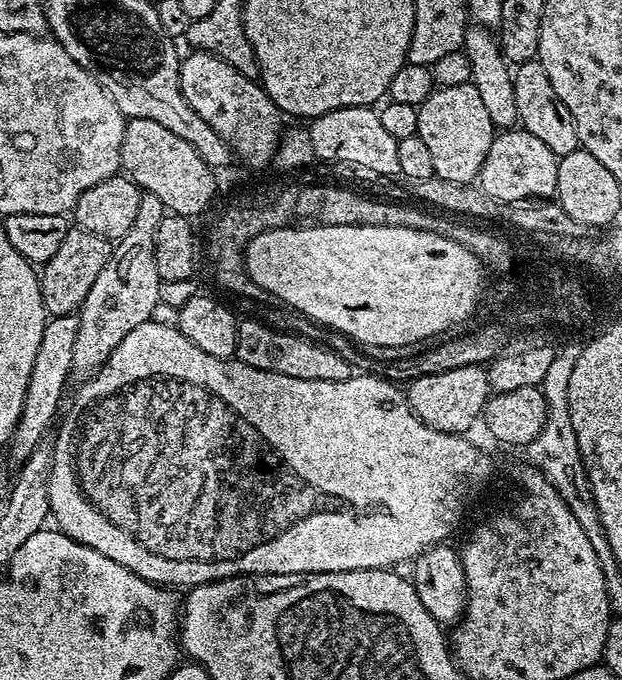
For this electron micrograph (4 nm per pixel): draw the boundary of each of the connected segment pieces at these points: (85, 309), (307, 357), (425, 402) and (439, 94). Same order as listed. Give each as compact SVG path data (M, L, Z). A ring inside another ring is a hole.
M144 192L138 206L138 218L134 218L134 226L126 230L122 239L115 241L111 258L106 266L102 266L102 274L98 274L94 286L90 286L90 294L86 294L78 313L78 338L74 338L72 366L77 373L95 373L96 369L108 361L110 354L114 354L130 330L152 320L152 312L162 300L162 281L158 274L158 262L154 262L154 238L165 214L164 203L158 194Z
M241 319L236 325L236 354L235 359L246 366L254 366L258 370L277 372L290 378L317 380L318 382L342 382L354 374L354 368L346 358L340 356L334 347L323 348L315 339L295 335L283 331L279 327L271 328L260 320Z
M481 365L463 366L448 373L422 375L412 380L407 387L408 405L422 423L439 432L457 434L471 433L471 428L481 419L490 395L488 373Z
M473 84L462 86L450 86L449 88L437 87L417 107L418 130L416 135L426 142L430 149L430 155L434 161L434 176L442 178L446 182L455 184L470 184L479 177L482 166L486 162L486 154L490 154L494 125L490 122L490 114L486 111L486 105L482 103L482 94Z

